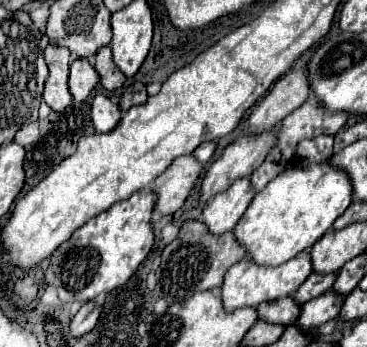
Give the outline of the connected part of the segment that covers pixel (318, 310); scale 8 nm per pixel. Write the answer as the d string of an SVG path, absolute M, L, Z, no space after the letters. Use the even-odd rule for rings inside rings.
M328 291L326 295L320 295L318 299L312 299L310 303L302 305L302 313L298 317L298 327L302 331L314 331L322 323L334 319L344 303L344 295L336 291Z

